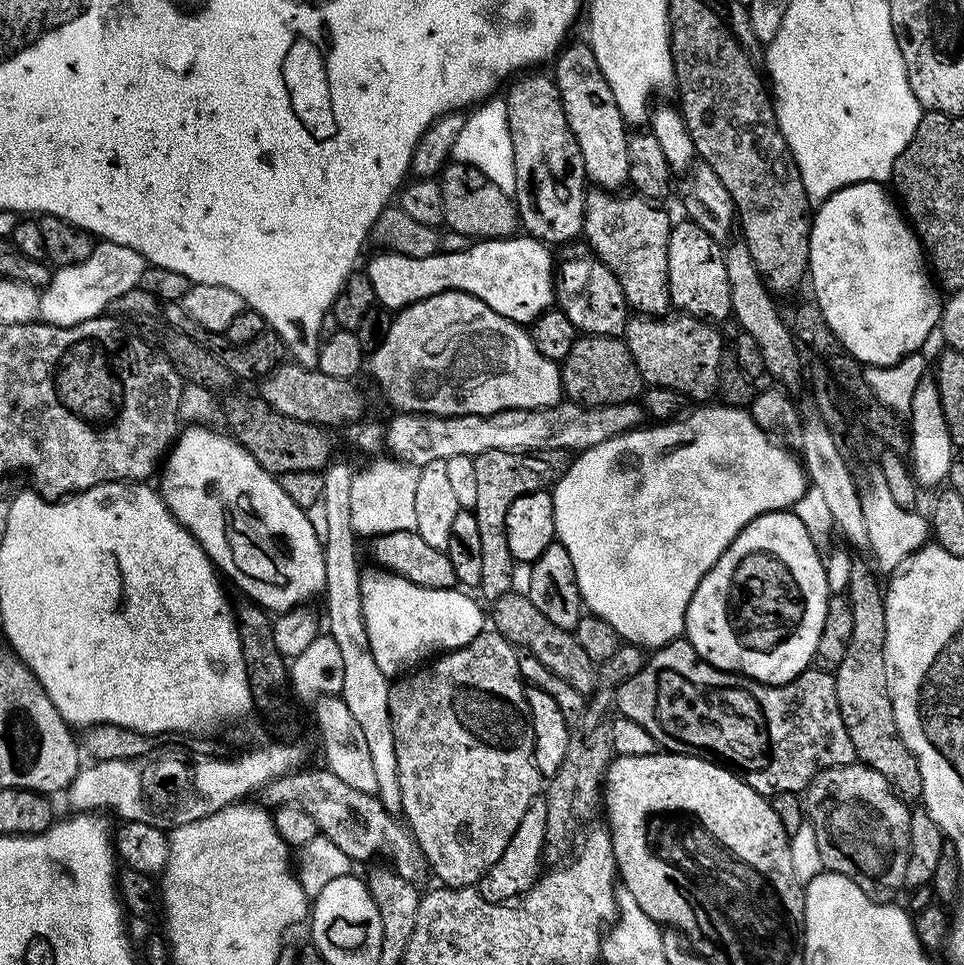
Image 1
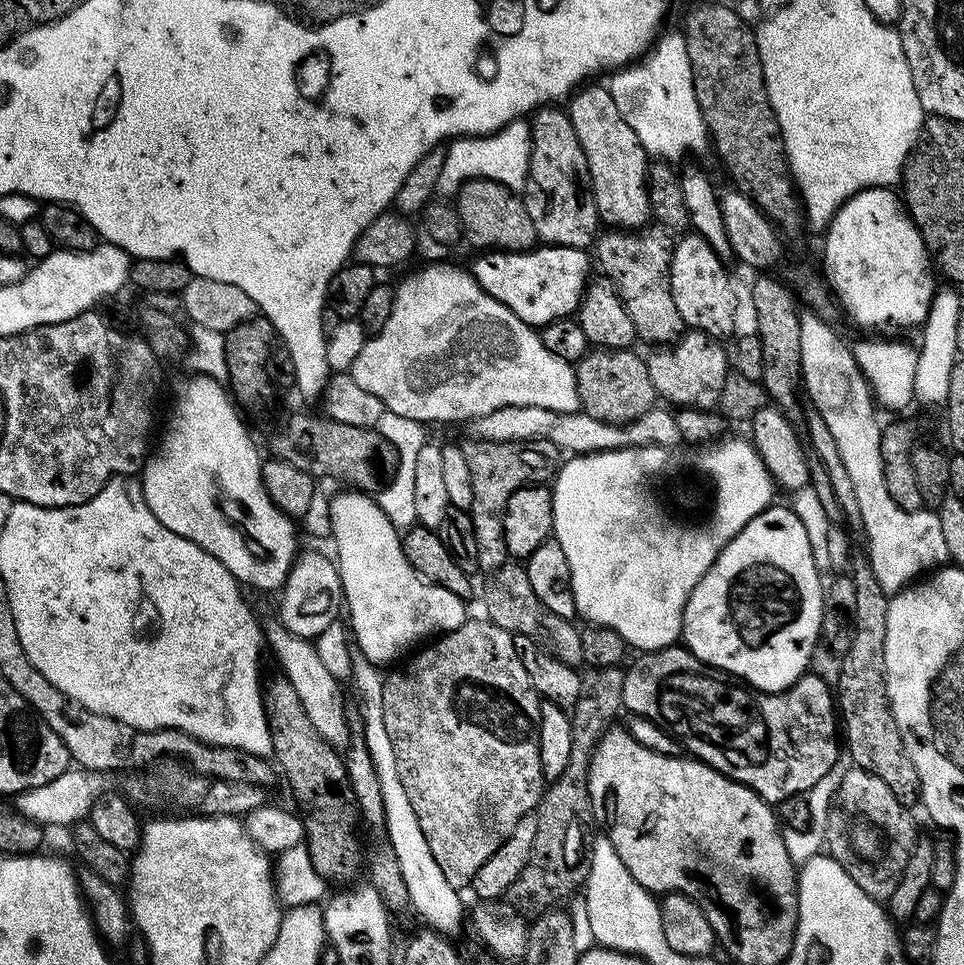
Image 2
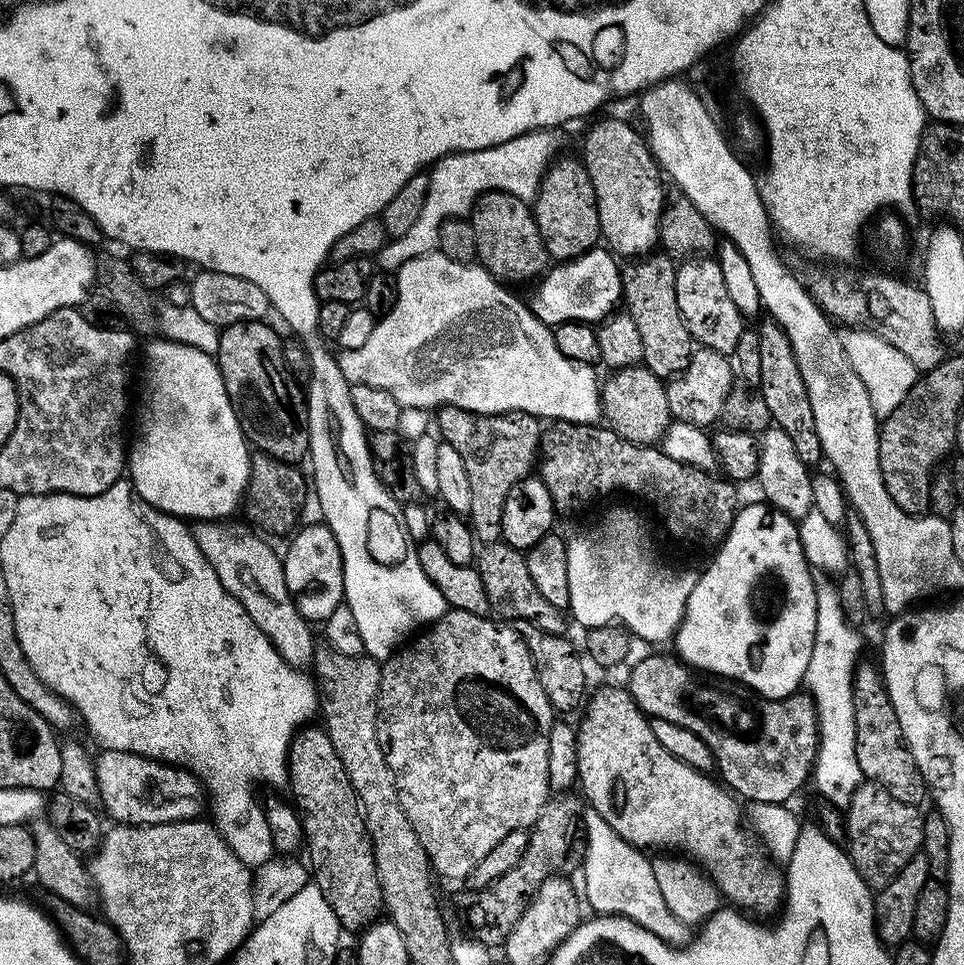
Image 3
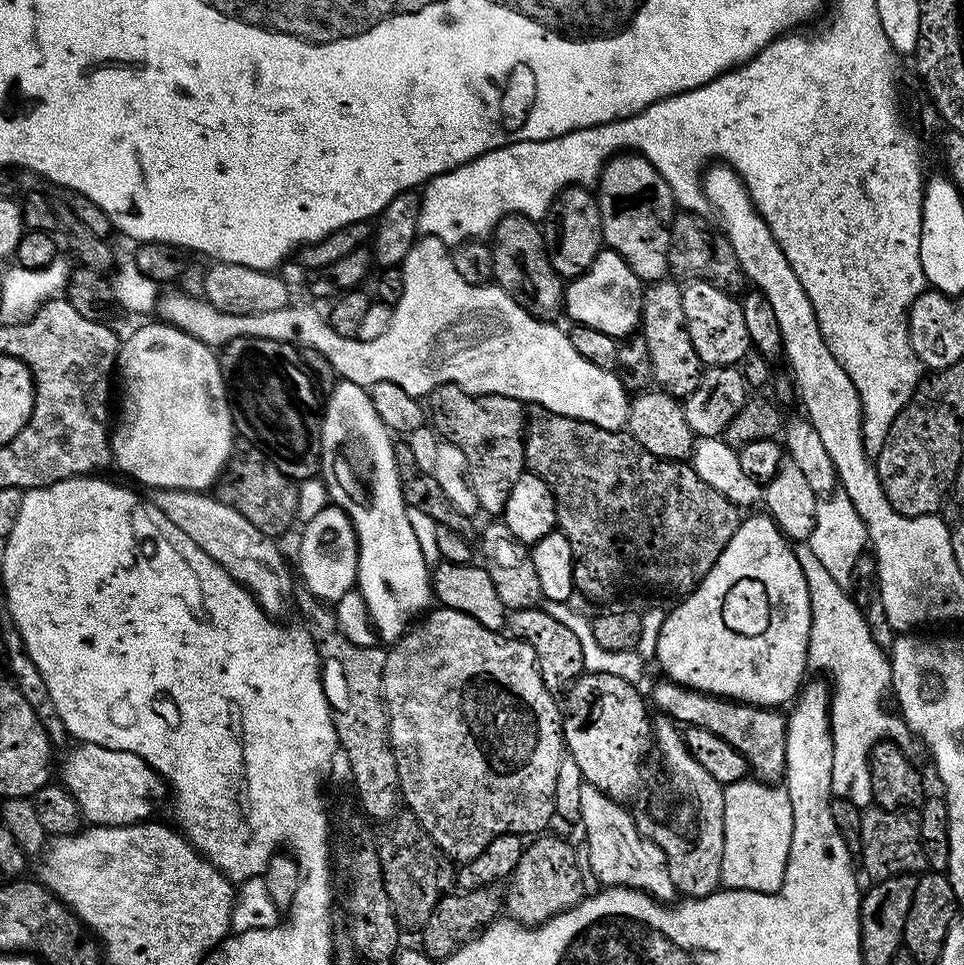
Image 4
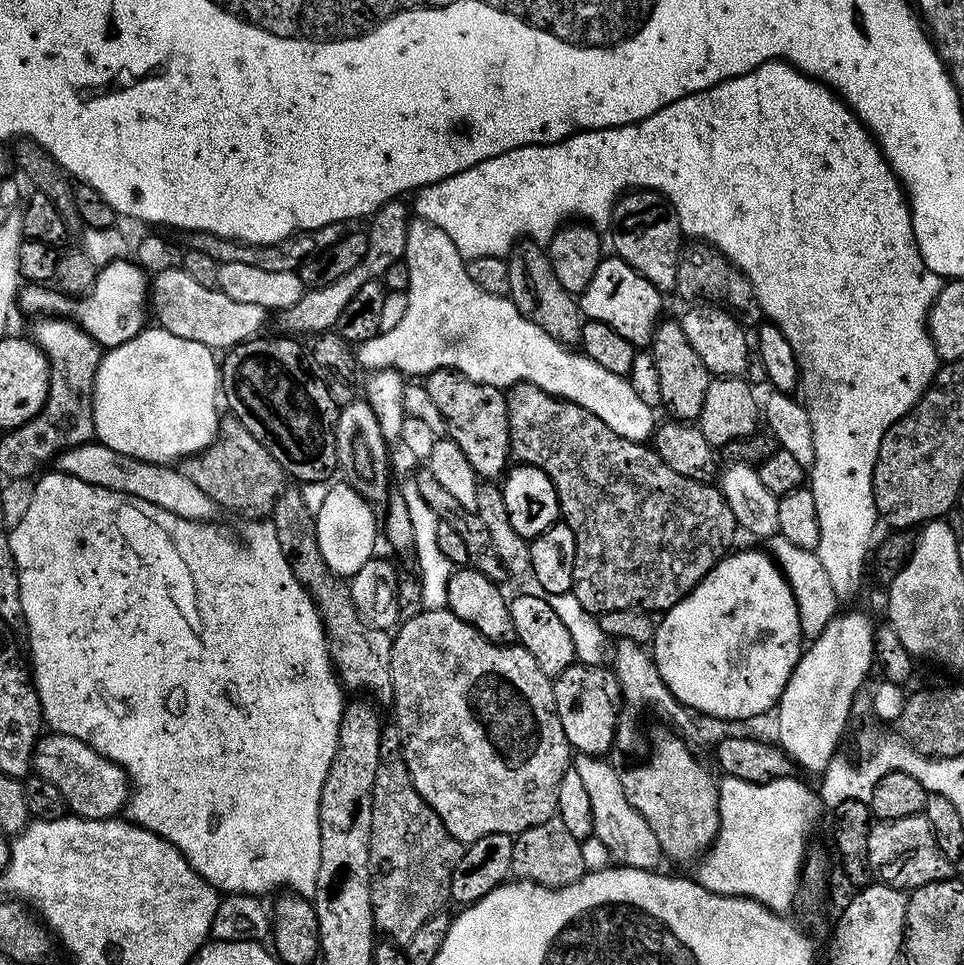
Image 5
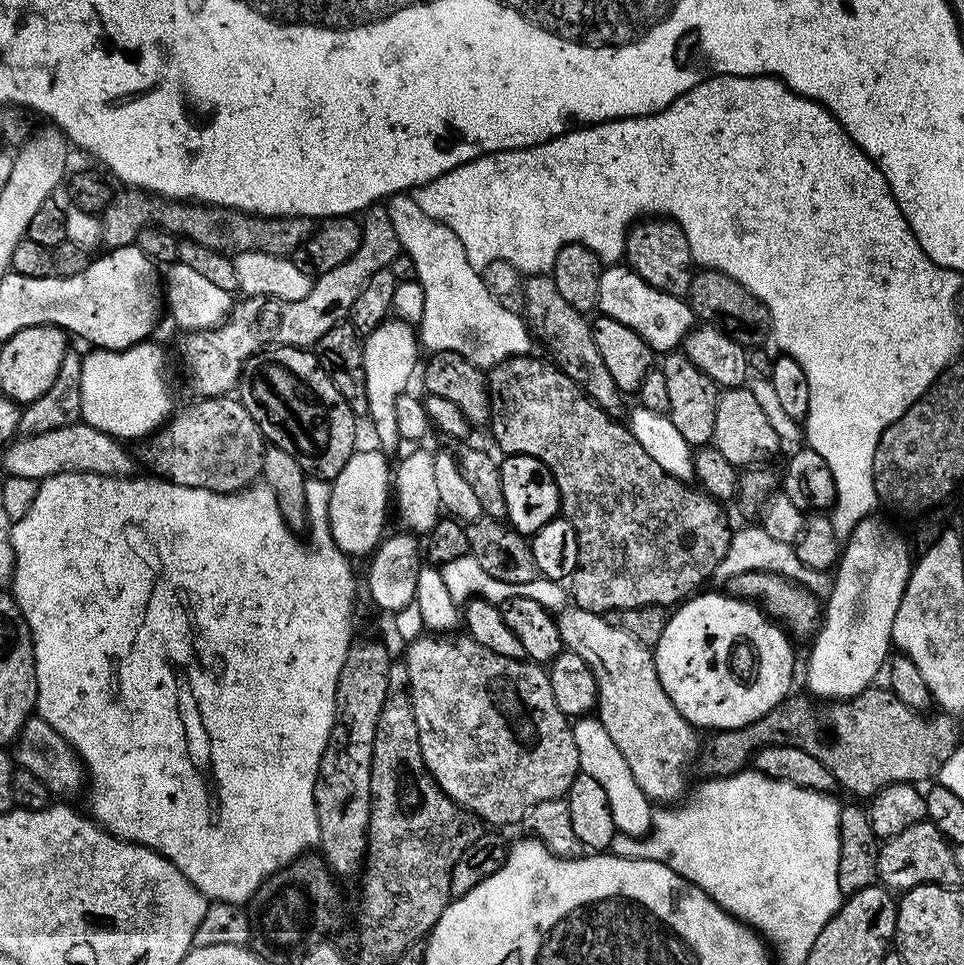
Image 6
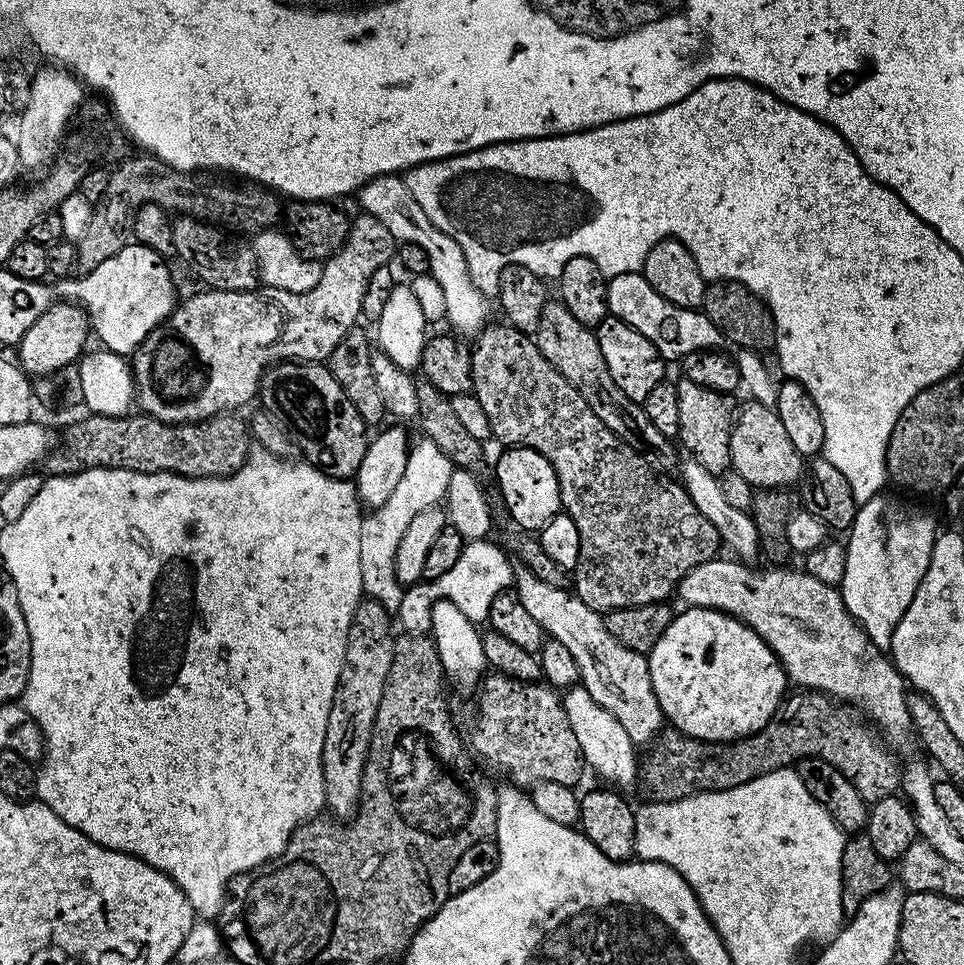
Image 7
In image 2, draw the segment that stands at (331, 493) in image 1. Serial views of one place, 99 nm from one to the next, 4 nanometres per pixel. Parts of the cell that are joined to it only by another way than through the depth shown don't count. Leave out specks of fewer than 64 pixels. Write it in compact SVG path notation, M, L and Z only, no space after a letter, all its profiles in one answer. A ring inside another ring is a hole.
M358 650L353 651L351 656L351 662L352 662L352 675L350 677L350 685L352 684L356 692L356 696L358 698L358 704L360 706L360 716L362 718L362 726L364 728L364 736L362 736L362 743L365 744L365 746L367 746L367 752L370 754L371 762L374 763L375 774L378 775L378 782L382 791L384 834L387 834L388 840L389 840L389 841L387 840L388 846L392 850L393 854L395 854L395 857L398 858L398 866L401 867L402 878L405 879L409 907L412 910L414 909L416 910L417 914L427 923L425 925L429 929L432 929L433 931L437 931L441 935L455 936L454 934L458 933L462 926L463 918L464 920L466 918L466 912L464 916L464 906L460 898L461 893L459 892L459 889L456 889L452 883L447 881L446 874L444 874L443 871L439 869L438 862L435 861L434 854L431 853L430 846L427 845L426 836L422 832L422 826L420 826L418 823L418 816L414 811L414 806L411 805L410 798L407 797L406 790L403 789L402 778L400 778L398 775L398 764L395 761L394 746L391 745L390 734L388 734L386 731L385 714L383 713L383 709L382 709L382 690L384 689L383 673L381 672L381 669L377 665L370 663L369 660L366 659L365 656L361 654L361 652L359 652Z

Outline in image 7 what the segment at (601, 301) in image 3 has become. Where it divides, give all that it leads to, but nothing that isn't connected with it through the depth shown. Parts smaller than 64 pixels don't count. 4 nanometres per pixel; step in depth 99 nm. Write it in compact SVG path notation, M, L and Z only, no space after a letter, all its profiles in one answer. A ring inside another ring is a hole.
M640 272L618 274L608 280L608 311L622 322L634 326L638 334L646 334L646 338L654 342L656 349L668 362L679 361L681 356L694 350L719 349L722 344L718 326L714 326L714 322L710 322L710 318L706 318L703 311L679 308L666 302L666 298L654 291Z

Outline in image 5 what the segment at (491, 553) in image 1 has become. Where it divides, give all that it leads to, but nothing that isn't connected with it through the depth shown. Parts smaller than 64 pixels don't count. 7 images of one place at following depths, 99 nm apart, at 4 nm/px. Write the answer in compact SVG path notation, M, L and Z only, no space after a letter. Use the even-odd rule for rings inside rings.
M439 368L434 370L422 380L426 394L438 405L438 411L446 422L447 439L453 440L466 458L470 458L470 466L474 466L477 477L500 478L503 477L510 464L510 434L508 433L508 398L501 389L486 386L482 382L474 382L466 378L461 372L453 368Z

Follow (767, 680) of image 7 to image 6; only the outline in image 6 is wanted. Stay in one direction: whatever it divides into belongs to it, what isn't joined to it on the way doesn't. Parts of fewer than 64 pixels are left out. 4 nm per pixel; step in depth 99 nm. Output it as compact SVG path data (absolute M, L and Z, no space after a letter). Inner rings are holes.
M701 591L683 601L669 615L666 630L662 630L662 638L658 638L654 646L656 669L662 690L666 690L678 714L689 720L693 728L729 732L731 728L753 724L789 699L792 675L796 672L796 656L792 653L793 641L789 633L769 618L759 604L723 591L708 591Z

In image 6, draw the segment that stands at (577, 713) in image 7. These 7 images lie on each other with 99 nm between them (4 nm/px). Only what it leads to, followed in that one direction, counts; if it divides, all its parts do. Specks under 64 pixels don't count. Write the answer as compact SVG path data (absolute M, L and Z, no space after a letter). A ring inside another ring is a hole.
M580 718L572 724L574 746L578 746L580 771L585 776L594 778L602 790L606 790L606 802L610 802L610 814L614 818L617 833L633 838L647 836L652 829L653 801L634 782L634 774L630 774L630 766L626 766L626 758L614 746L610 734L602 726L599 718Z

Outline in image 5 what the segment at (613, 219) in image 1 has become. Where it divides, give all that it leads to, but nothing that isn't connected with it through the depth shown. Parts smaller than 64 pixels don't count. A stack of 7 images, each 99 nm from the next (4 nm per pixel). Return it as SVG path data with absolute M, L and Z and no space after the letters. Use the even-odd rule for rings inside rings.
M661 319L652 336L650 351L654 358L654 367L658 370L663 411L668 411L672 415L669 417L676 422L699 421L702 414L702 401L706 398L706 390L714 377L706 370L702 358L698 358L694 346L690 346L686 334L682 334L679 319Z

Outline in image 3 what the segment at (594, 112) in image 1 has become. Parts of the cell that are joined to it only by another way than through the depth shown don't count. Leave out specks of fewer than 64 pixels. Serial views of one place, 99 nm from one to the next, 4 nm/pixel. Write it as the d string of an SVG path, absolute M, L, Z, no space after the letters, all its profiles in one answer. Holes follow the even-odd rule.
M600 120L584 136L582 163L594 186L603 243L620 258L643 258L649 255L660 242L660 215L664 209L666 180L647 139L641 133L639 136L624 120Z

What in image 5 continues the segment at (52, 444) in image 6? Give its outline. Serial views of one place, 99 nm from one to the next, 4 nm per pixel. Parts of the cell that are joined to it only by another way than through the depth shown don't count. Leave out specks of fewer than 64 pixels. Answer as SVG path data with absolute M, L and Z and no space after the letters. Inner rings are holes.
M99 442L68 448L56 457L54 468L55 471L78 478L82 482L90 482L90 486L102 486L123 496L133 496L142 502L162 506L162 510L170 510L187 520L208 522L218 512L216 503L206 498L206 494L202 494L202 490L198 490L198 486L194 486L194 482L190 482L190 478L186 478L186 474L179 467L130 458Z

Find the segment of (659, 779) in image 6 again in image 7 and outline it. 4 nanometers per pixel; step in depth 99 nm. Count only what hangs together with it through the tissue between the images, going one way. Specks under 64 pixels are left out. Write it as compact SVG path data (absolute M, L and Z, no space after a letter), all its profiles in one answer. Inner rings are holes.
M520 566L515 569L514 591L522 606L526 606L526 611L534 617L534 622L541 624L551 639L562 642L562 646L574 654L590 698L594 698L602 710L610 710L610 714L622 722L633 744L651 745L666 721L650 682L647 655L622 646L622 642L618 642L618 638L606 630L601 613L590 610L590 606L583 604L571 591L542 582L528 568Z

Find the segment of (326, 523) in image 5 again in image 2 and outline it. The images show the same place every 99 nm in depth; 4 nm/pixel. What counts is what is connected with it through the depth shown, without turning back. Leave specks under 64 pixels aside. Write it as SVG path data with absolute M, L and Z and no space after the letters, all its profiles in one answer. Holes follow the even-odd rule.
M301 551L279 596L280 623L286 626L286 630L290 630L290 634L315 641L316 637L322 634L322 630L326 630L326 626L341 619L344 587L340 581L340 569L331 555L323 556L320 552Z

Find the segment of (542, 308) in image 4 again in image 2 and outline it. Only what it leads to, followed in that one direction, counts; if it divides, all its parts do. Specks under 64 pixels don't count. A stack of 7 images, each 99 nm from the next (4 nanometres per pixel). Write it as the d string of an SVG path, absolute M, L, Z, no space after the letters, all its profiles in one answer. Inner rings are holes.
M468 180L454 194L454 207L460 215L460 231L476 250L526 252L538 244L534 222L526 214L523 199L513 189L493 180Z

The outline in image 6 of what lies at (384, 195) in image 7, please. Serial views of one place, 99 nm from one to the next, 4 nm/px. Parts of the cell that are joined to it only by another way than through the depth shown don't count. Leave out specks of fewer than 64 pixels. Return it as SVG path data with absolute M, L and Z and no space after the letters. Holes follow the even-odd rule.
M415 195L387 197L386 207L402 251L414 258L416 279L426 298L418 325L419 343L425 349L428 347L429 353L458 354L481 370L490 370L512 356L529 355L534 340L527 323L517 313L506 310L506 306L498 306L490 290L486 290L483 275L470 266L466 250L454 230L430 218L430 214L418 206Z

